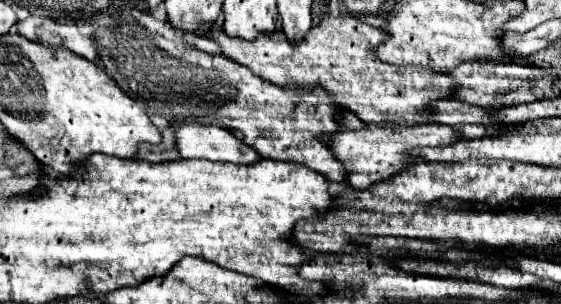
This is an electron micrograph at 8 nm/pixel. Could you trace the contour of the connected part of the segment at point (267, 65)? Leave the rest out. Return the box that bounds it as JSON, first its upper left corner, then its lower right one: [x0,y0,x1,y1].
[212,16,458,128]

